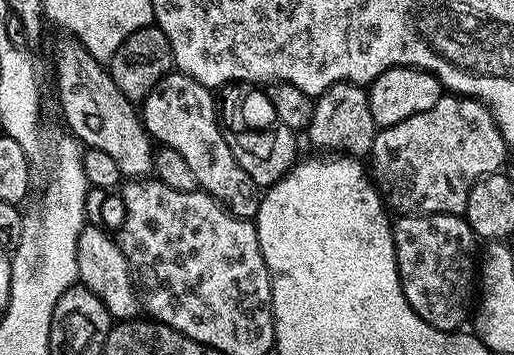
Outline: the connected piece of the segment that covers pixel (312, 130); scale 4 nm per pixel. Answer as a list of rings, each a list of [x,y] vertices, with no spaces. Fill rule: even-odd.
[[[340,82],[335,84],[329,90],[319,95],[313,103],[313,115],[311,116],[311,124],[307,131],[307,137],[317,146],[322,146],[322,151],[336,152],[341,156],[362,156],[368,155],[373,148],[373,142],[377,139],[377,131],[379,127],[375,116],[371,112],[371,104],[366,87],[361,84],[351,82]]]

